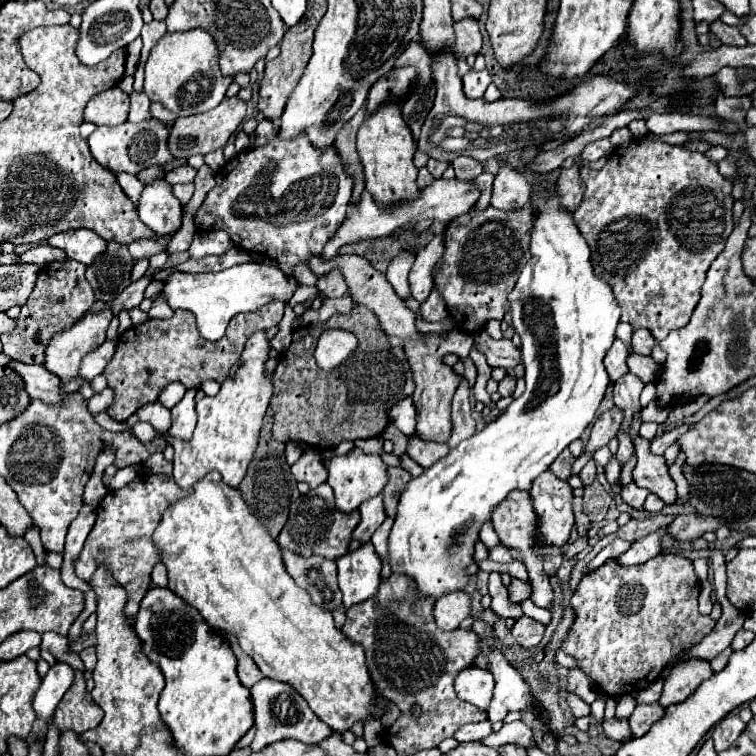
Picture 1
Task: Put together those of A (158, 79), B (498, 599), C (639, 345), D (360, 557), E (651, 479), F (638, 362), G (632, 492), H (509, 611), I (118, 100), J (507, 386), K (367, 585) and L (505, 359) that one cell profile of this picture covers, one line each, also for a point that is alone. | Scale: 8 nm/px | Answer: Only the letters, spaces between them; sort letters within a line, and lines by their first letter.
A
B H
C
D K
E
F
G
I
J
L

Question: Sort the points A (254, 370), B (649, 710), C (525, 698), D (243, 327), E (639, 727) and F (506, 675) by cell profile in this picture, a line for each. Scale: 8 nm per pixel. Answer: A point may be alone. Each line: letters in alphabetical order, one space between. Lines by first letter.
A
B E
C F
D

